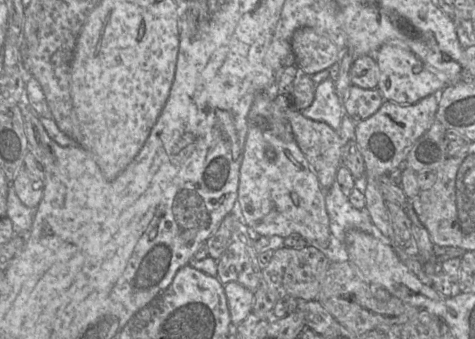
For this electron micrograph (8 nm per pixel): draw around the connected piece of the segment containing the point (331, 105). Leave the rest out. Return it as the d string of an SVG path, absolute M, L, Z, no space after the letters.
M328 77L318 83L312 104L300 111L305 117L323 121L339 131L345 111L342 100L336 92L335 82Z

